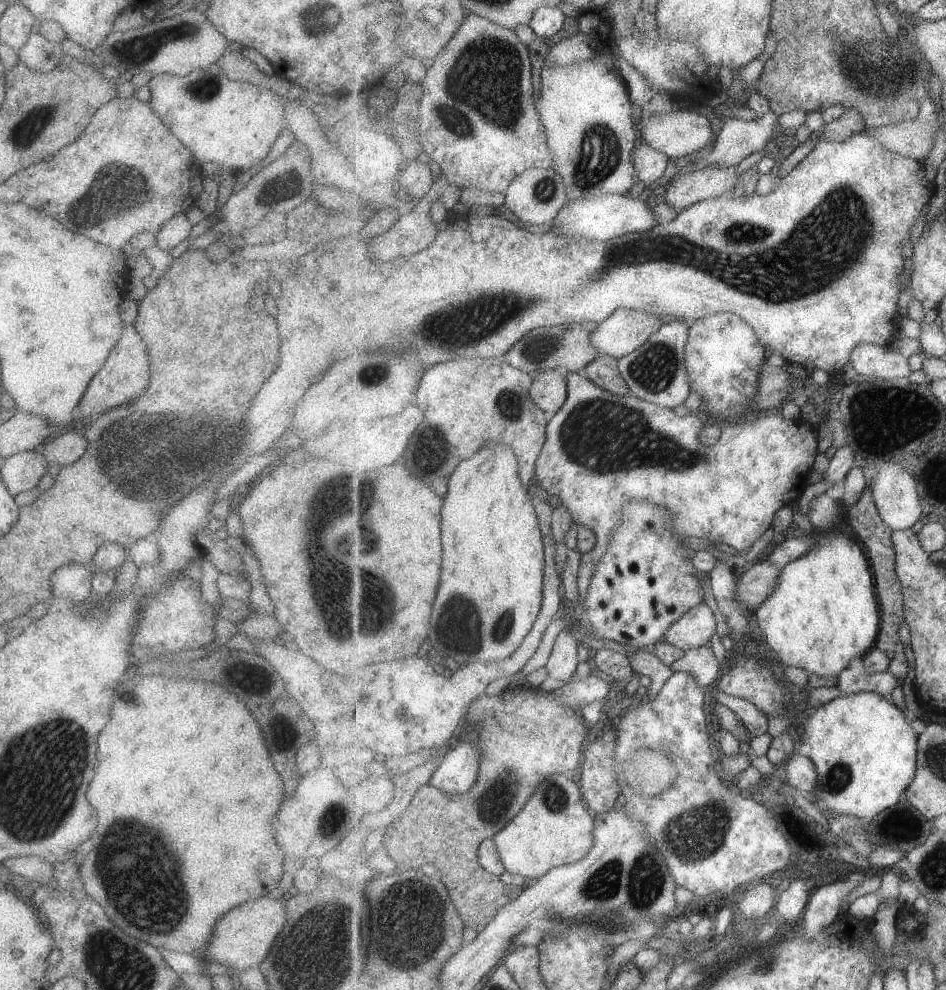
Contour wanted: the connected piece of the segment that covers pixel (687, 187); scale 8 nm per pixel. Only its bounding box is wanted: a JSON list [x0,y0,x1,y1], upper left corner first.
[666,167,739,213]

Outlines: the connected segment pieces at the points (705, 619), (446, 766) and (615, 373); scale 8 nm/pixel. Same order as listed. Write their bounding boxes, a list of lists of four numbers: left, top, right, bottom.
[[662,602,717,652],[430,742,481,800],[584,355,632,396]]

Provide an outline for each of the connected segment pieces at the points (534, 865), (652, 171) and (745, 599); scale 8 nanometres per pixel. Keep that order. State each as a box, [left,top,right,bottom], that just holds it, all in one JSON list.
[[495,773,597,879],[634,142,671,185],[736,560,781,610]]

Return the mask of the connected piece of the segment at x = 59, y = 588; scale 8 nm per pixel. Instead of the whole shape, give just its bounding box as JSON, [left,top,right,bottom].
[48,564,90,603]

